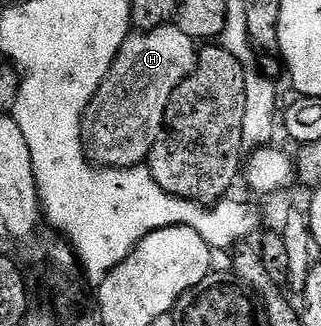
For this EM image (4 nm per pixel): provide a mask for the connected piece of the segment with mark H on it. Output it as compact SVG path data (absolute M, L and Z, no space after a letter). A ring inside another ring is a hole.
M173 23L131 32L120 47L108 75L102 80L102 86L94 92L94 98L86 104L82 113L82 146L86 160L103 169L131 169L133 165L143 164L165 126L170 96L178 84L194 70L197 61L196 42Z

